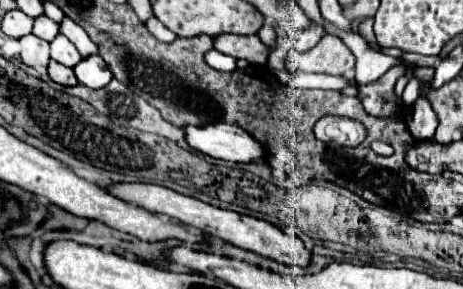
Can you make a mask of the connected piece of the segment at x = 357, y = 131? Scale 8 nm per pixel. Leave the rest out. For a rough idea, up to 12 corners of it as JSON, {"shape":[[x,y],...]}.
{"shape":[[326,115],[316,123],[318,141],[358,147],[366,129],[354,119]]}

